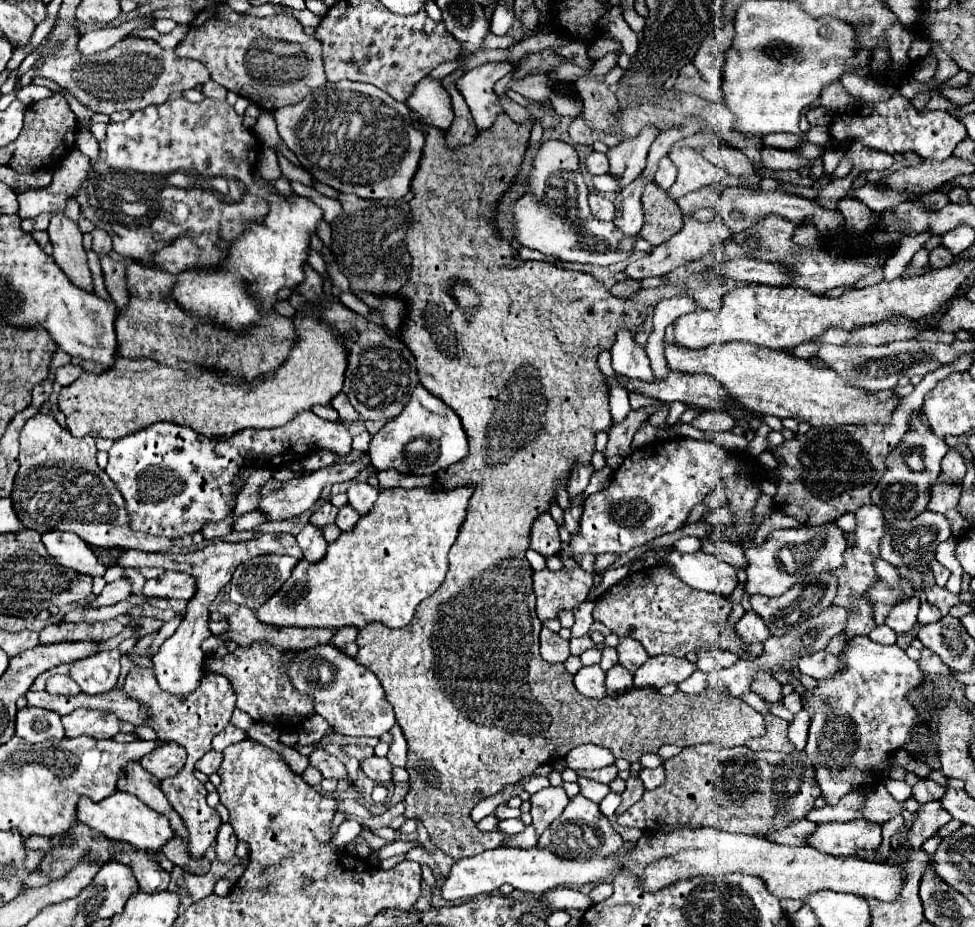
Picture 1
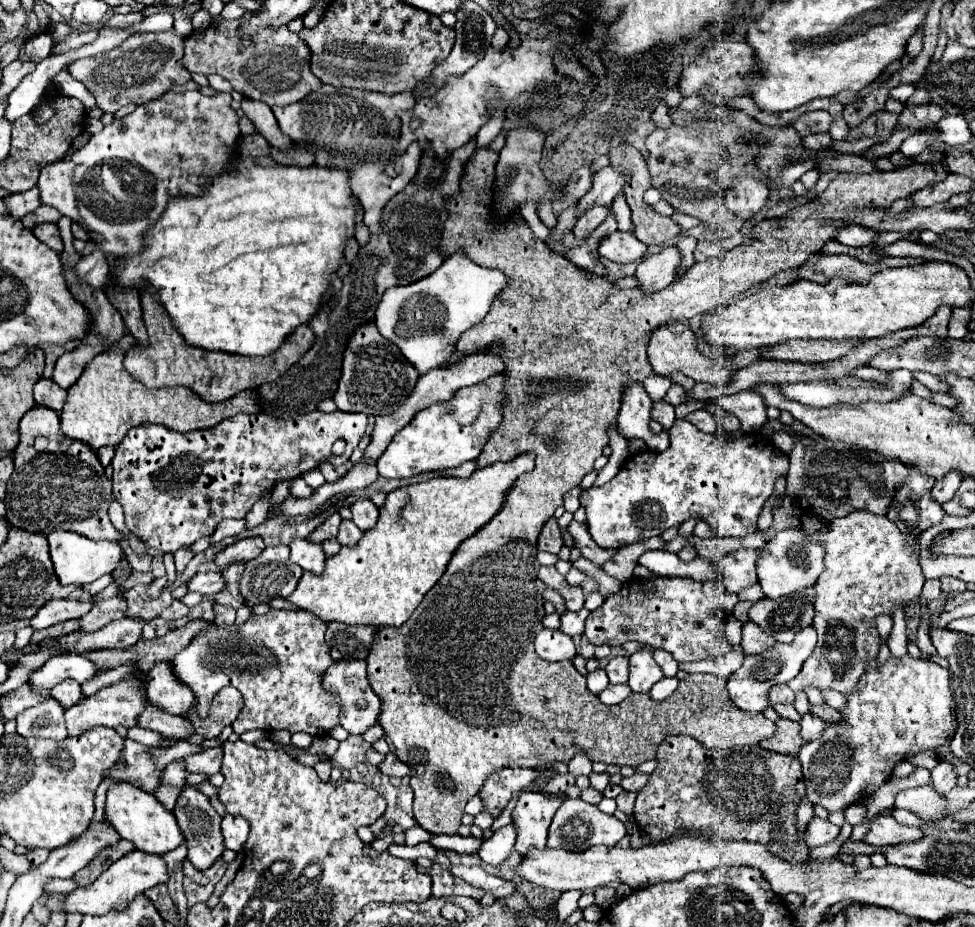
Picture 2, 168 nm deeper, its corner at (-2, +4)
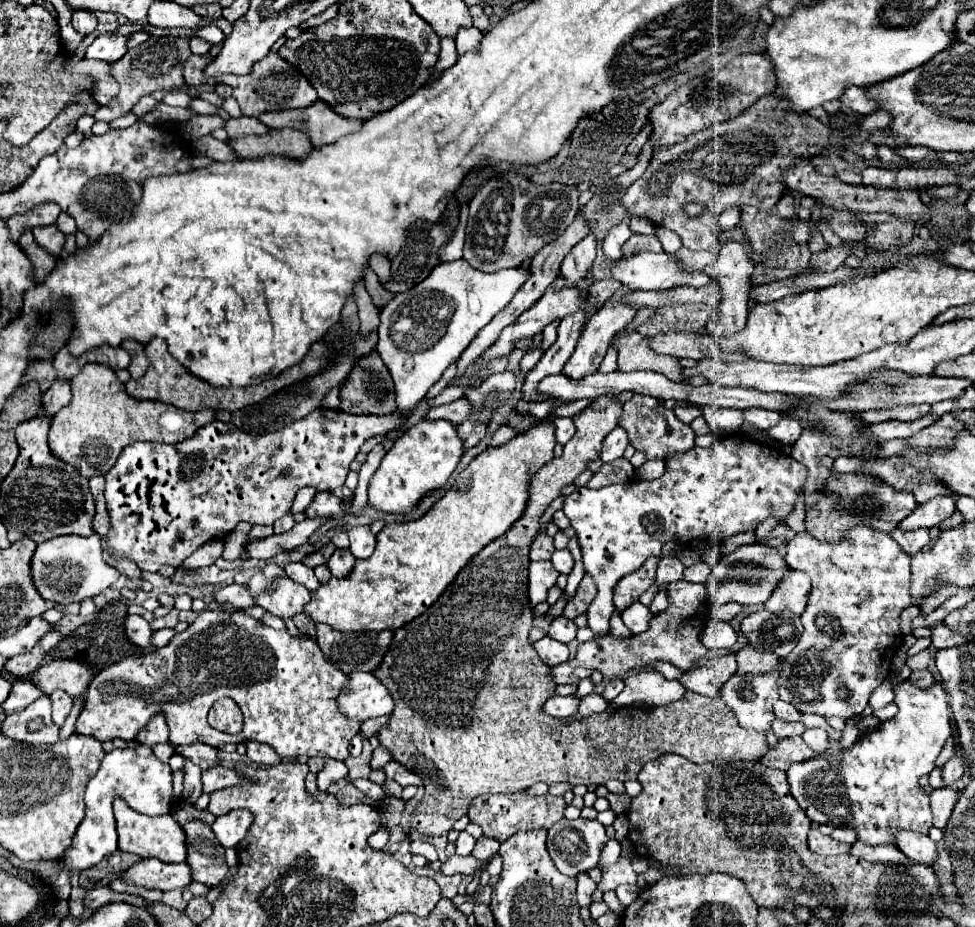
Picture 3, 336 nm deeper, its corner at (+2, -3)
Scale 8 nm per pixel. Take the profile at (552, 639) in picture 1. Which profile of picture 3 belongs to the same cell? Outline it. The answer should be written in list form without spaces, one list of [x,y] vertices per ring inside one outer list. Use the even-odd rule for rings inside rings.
[[[544,637],[544,639],[536,641],[536,643],[534,643],[534,649],[536,649],[536,653],[540,655],[540,659],[542,659],[546,665],[550,665],[550,667],[568,661],[568,647],[562,645],[560,641],[552,639],[552,637]]]

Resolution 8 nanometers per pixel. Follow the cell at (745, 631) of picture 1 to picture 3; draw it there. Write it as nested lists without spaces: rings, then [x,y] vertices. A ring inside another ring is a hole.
[[[748,643],[736,653],[736,661],[738,661],[738,673],[766,673],[766,671],[772,671],[778,657],[774,653],[756,651]]]

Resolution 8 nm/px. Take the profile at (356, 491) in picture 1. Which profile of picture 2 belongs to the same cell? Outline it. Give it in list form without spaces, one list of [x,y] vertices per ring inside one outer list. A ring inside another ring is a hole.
[[[358,500],[350,506],[352,510],[352,522],[362,530],[370,530],[378,522],[378,508],[370,500]]]

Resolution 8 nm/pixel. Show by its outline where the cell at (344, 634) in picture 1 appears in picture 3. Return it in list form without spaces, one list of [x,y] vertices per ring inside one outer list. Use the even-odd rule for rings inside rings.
[[[318,625],[316,641],[326,659],[346,675],[354,669],[374,671],[392,639],[392,631],[342,633],[328,625]]]

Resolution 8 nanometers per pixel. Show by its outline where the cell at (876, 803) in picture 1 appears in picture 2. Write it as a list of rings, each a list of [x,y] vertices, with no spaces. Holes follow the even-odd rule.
[[[930,784],[920,786],[920,788],[902,790],[896,796],[894,806],[910,810],[922,820],[942,820],[950,814],[948,812],[948,802],[944,800],[944,796],[940,796]]]

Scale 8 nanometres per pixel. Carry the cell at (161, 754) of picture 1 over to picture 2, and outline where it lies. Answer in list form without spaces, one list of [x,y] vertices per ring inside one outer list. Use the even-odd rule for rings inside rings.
[[[208,748],[200,754],[186,756],[186,770],[198,772],[206,776],[214,776],[220,772],[220,760],[222,760],[222,748]]]

